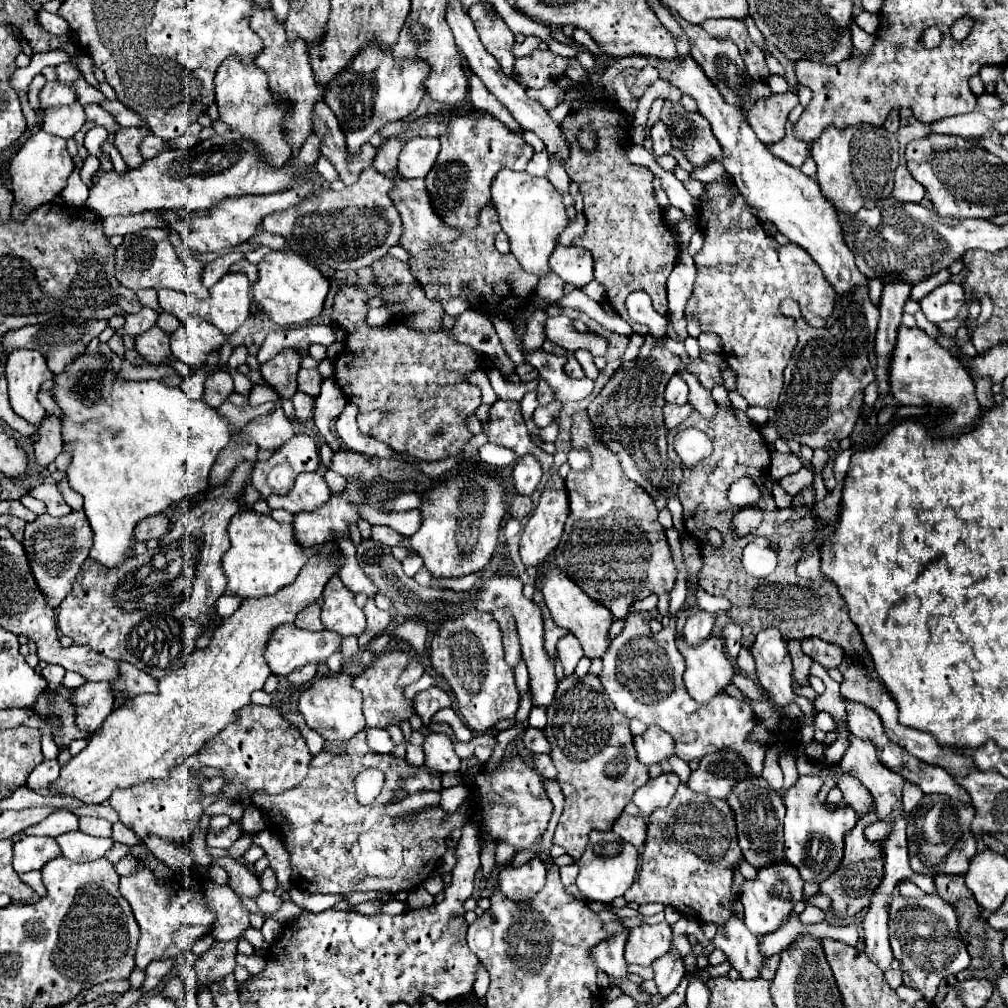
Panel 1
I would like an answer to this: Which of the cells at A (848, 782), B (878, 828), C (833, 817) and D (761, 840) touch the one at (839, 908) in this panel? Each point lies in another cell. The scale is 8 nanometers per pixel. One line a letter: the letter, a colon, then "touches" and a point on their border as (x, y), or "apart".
A: touches (866, 814)
B: touches (864, 834)
C: touches (843, 852)
D: apart

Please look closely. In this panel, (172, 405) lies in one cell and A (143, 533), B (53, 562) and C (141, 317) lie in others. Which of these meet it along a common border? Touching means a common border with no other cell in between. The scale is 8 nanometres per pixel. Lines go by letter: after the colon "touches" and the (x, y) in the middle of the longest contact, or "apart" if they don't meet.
A: touches (140, 520)
B: touches (91, 530)
C: apart

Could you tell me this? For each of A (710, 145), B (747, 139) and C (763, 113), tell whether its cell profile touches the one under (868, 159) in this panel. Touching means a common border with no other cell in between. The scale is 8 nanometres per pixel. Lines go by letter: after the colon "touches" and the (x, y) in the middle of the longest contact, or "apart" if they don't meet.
A: apart
B: touches (825, 197)
C: apart

